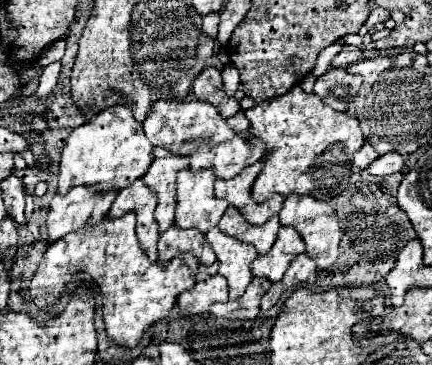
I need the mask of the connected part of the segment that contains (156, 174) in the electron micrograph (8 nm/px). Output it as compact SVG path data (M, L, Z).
M162 147L154 149L154 161L148 169L148 173L142 177L146 187L156 193L158 205L154 219L158 223L160 233L170 229L174 225L174 189L176 189L176 175L178 171L186 169L190 165L190 157L174 157L172 153L166 153Z

